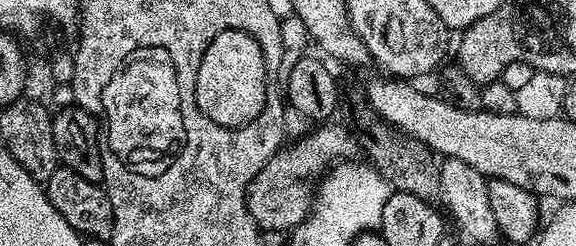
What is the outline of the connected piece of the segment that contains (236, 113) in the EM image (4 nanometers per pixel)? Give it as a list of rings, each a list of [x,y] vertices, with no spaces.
[[[223,30],[207,46],[195,79],[195,101],[201,113],[218,125],[236,130],[259,118],[266,100],[268,70],[261,47],[242,30]]]

